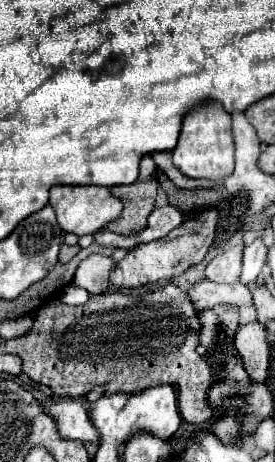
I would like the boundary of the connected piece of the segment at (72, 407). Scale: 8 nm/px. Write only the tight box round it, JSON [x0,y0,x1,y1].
[53,400,101,446]

